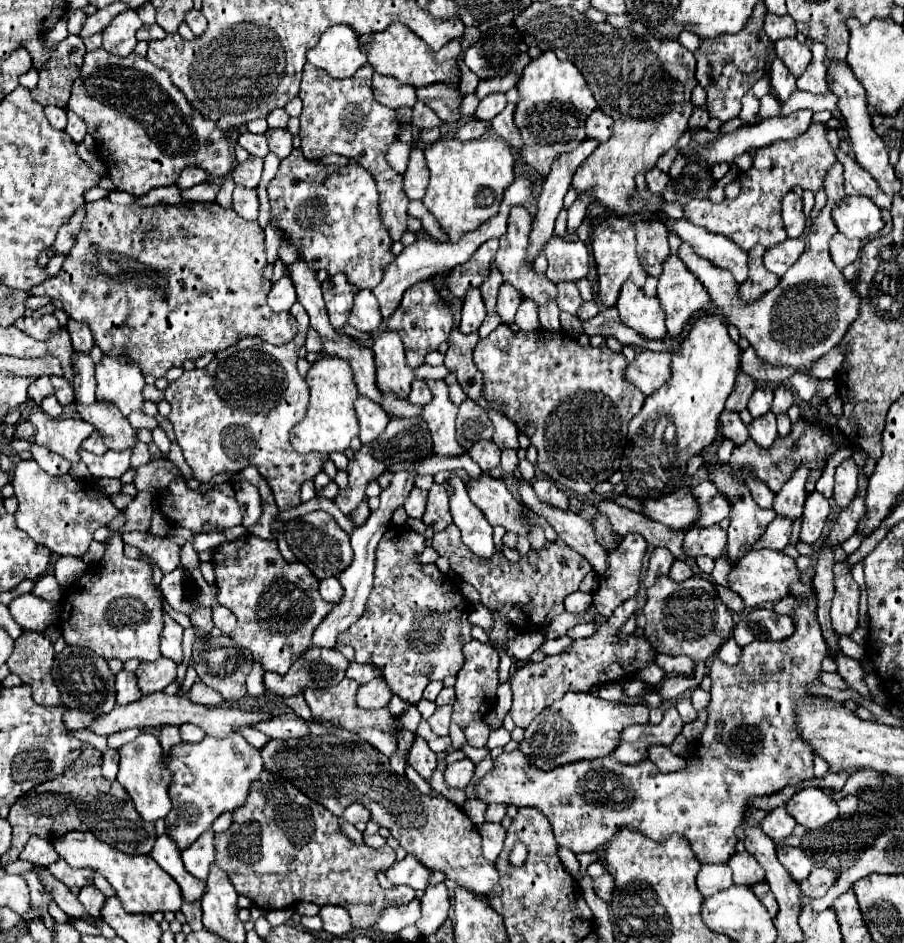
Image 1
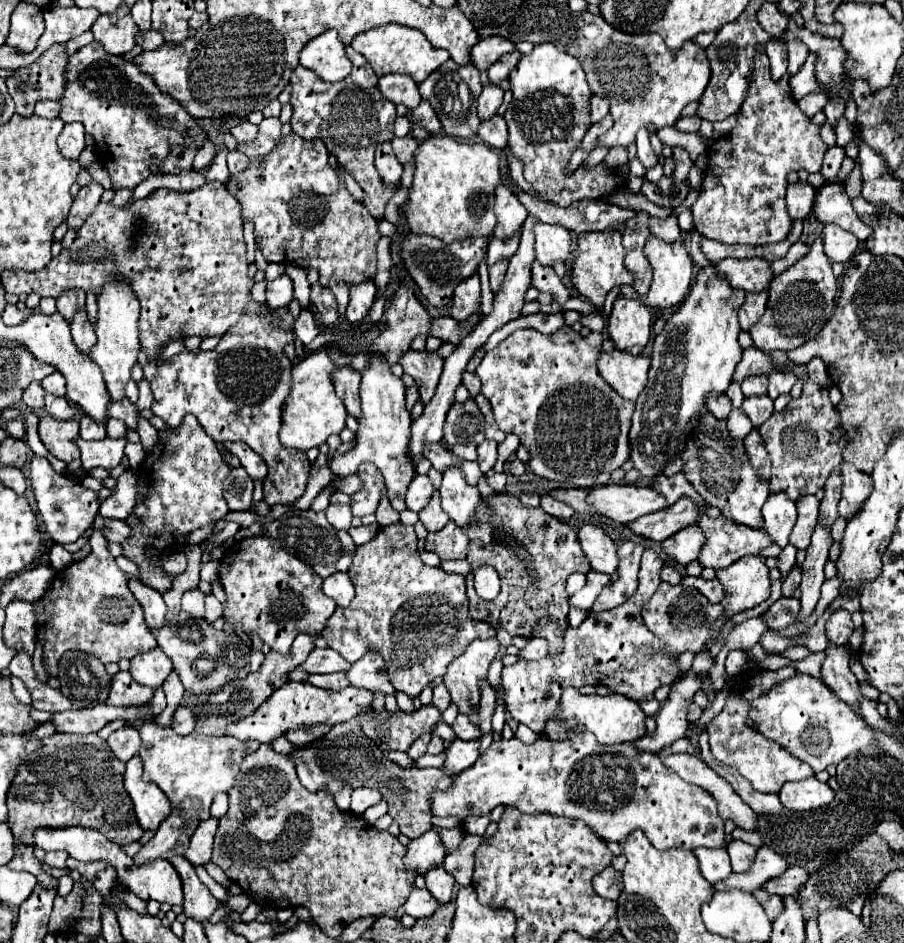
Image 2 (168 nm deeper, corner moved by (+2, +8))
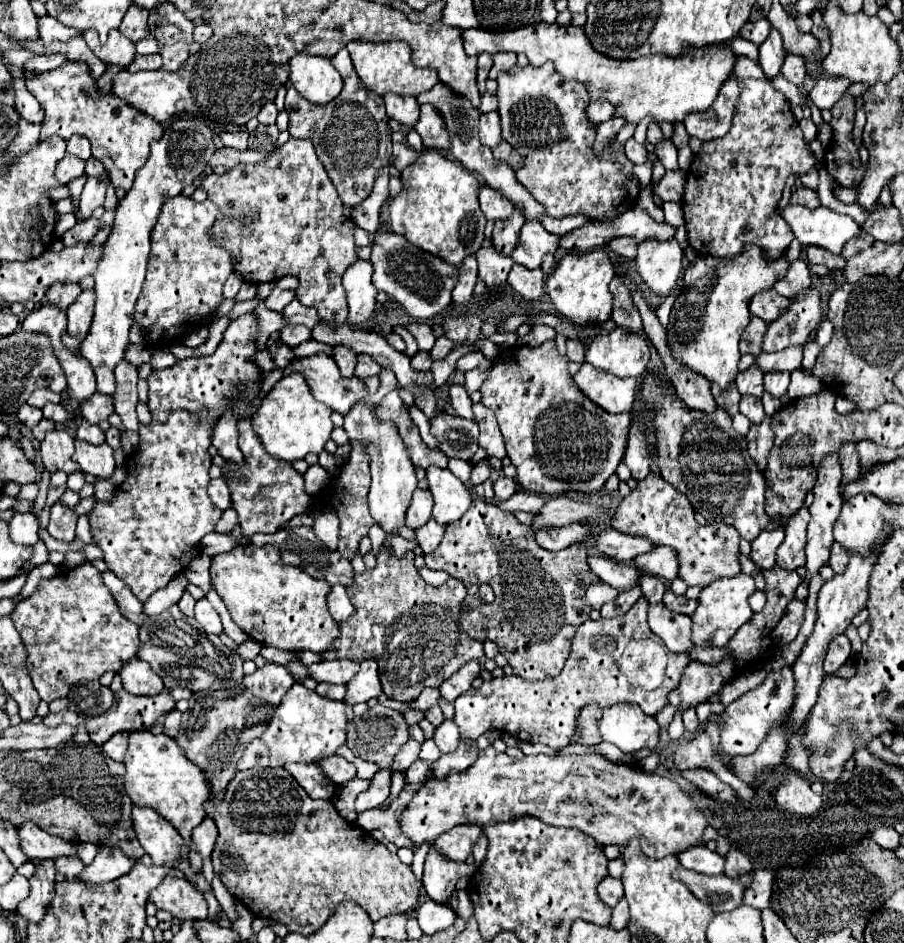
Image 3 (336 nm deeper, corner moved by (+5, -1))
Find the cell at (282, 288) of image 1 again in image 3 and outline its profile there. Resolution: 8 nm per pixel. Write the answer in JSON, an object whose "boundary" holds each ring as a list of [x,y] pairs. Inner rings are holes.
{"boundary":[[[274,287],[272,293],[264,299],[264,303],[270,311],[282,311],[282,307],[286,307],[294,297],[296,297],[294,291],[284,291],[280,287]]]}

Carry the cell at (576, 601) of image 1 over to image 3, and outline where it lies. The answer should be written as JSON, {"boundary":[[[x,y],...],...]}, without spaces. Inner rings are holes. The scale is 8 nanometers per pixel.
{"boundary":[[[598,581],[598,583],[594,583],[594,585],[588,587],[588,591],[586,591],[586,603],[588,603],[592,609],[600,609],[604,603],[612,601],[616,595],[618,595],[616,589],[612,589],[610,585]]]}

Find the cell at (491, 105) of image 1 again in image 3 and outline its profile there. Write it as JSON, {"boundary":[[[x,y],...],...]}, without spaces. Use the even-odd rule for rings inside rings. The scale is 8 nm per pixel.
{"boundary":[[[496,111],[482,113],[478,129],[480,129],[480,139],[484,145],[494,147],[502,141],[502,137],[500,137],[500,115]]]}

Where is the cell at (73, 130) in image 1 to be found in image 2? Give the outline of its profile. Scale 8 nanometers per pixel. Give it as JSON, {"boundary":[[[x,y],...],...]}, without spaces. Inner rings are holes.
{"boundary":[[[71,122],[71,124],[65,124],[59,140],[59,152],[65,156],[65,158],[71,158],[71,160],[77,160],[77,156],[81,154],[81,150],[85,148],[85,130],[81,126],[81,122]]]}

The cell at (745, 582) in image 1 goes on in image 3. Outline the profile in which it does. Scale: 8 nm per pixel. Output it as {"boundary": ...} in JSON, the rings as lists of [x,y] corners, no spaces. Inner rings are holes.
{"boundary":[[[738,573],[730,579],[718,579],[714,583],[710,583],[708,587],[702,589],[698,601],[698,609],[694,611],[692,619],[694,619],[694,633],[692,633],[692,641],[694,645],[726,645],[732,635],[746,623],[752,619],[752,609],[750,609],[750,595],[756,591],[756,585],[754,585],[754,579],[746,573]]]}

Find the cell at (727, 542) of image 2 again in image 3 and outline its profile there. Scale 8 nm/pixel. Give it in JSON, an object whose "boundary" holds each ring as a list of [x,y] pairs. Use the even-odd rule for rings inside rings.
{"boundary":[[[650,473],[644,481],[638,483],[638,487],[622,499],[614,519],[612,519],[612,527],[624,533],[632,533],[632,535],[644,535],[648,539],[652,539],[656,545],[670,545],[678,551],[678,561],[680,561],[680,579],[686,581],[686,585],[700,585],[706,587],[712,581],[720,579],[720,577],[734,577],[740,573],[740,535],[738,531],[734,531],[734,527],[726,525],[726,523],[712,523],[712,525],[698,525],[694,519],[694,507],[690,505],[690,501],[686,499],[686,495],[682,495],[674,485],[666,483],[660,473]]]}

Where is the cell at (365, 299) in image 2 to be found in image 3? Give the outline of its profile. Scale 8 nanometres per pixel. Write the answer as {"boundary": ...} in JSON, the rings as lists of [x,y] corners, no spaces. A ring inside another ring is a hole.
{"boundary":[[[356,261],[350,265],[342,277],[342,285],[348,295],[348,323],[350,325],[360,325],[366,323],[374,309],[376,309],[376,287],[372,283],[372,273],[374,267],[370,261]]]}

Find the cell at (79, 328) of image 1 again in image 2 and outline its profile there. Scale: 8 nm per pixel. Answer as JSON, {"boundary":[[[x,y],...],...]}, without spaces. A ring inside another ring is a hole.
{"boundary":[[[67,290],[57,298],[57,310],[69,322],[73,320],[73,314],[81,308],[85,308],[85,292],[83,290]]]}

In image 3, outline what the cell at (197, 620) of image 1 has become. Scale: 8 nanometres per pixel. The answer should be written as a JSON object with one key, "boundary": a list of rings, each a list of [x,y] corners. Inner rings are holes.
{"boundary":[[[184,591],[182,599],[178,601],[178,607],[180,607],[180,611],[182,611],[184,615],[194,617],[194,603],[196,603],[196,599],[194,599],[194,597],[192,597],[188,591]]]}

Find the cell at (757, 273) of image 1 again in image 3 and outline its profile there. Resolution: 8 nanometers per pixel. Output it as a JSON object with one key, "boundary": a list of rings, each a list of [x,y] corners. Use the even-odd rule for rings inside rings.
{"boundary":[[[752,317],[740,339],[740,353],[760,355],[762,353],[762,337],[764,337],[766,329],[768,329],[768,323],[764,319]]]}

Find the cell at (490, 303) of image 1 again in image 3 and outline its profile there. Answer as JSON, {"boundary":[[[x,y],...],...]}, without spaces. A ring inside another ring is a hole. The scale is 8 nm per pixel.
{"boundary":[[[518,207],[510,219],[496,221],[494,237],[492,237],[494,249],[502,251],[502,255],[510,255],[510,251],[514,251],[514,245],[518,245],[518,235],[520,235],[522,223],[524,223],[524,217]]]}

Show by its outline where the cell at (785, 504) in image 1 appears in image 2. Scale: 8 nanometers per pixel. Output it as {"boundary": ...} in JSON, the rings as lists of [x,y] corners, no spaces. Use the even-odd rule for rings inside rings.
{"boundary":[[[785,494],[771,496],[763,506],[763,518],[765,518],[765,534],[777,544],[779,548],[785,548],[789,544],[791,528],[797,520],[795,502],[785,498]]]}

